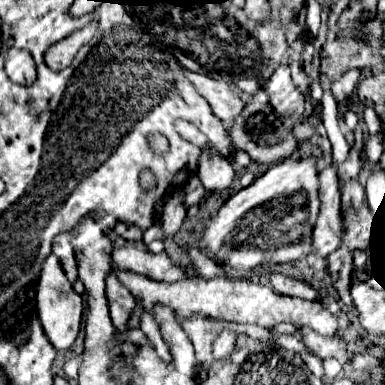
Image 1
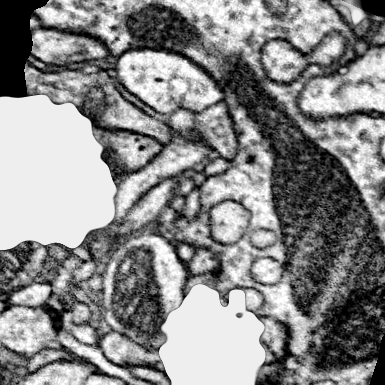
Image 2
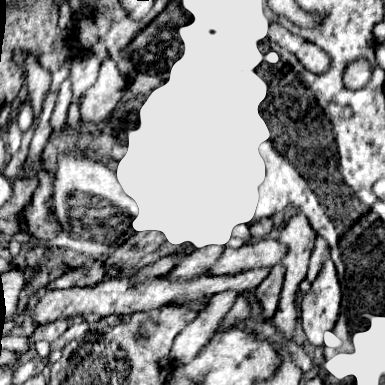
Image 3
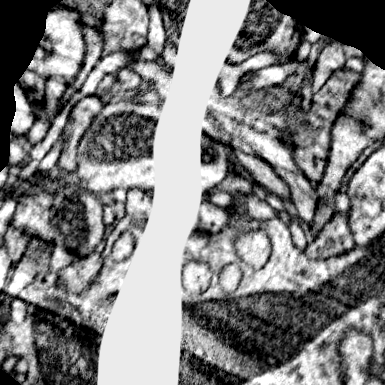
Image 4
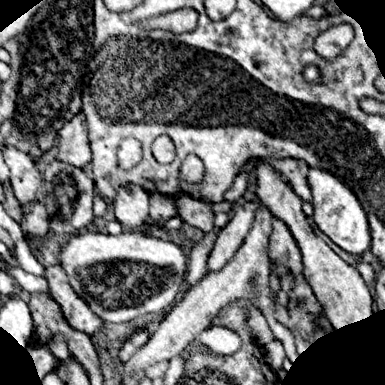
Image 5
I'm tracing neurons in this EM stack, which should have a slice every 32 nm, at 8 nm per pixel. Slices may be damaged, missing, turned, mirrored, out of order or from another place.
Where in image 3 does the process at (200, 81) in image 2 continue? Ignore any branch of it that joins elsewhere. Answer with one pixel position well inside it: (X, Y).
(320, 307)

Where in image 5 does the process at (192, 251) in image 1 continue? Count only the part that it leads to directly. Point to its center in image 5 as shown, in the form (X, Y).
(198, 258)

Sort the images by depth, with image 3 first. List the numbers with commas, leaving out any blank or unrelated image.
3, 1, 5, 4, 2

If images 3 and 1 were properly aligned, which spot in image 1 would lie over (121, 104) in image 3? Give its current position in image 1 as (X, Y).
(267, 107)

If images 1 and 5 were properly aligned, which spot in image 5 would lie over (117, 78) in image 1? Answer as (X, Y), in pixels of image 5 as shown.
(146, 78)

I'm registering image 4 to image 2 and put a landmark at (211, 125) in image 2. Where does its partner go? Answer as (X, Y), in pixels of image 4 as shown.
(335, 236)

